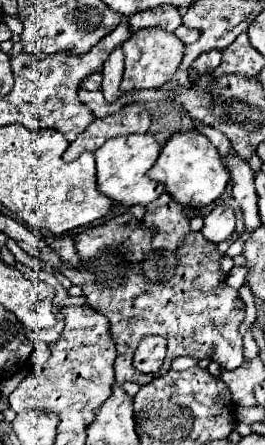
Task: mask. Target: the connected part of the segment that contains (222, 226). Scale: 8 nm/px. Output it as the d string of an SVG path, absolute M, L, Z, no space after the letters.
M218 199L214 207L204 215L202 235L210 243L218 245L220 241L226 241L232 233L234 233L234 211L230 209L228 203Z

